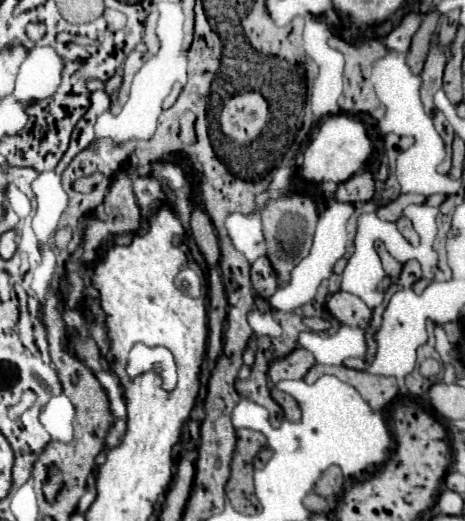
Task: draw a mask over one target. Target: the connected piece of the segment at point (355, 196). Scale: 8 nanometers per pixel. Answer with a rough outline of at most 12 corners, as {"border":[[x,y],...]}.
{"border":[[362,172],[336,190],[336,200],[356,204],[374,198],[374,178]]}

